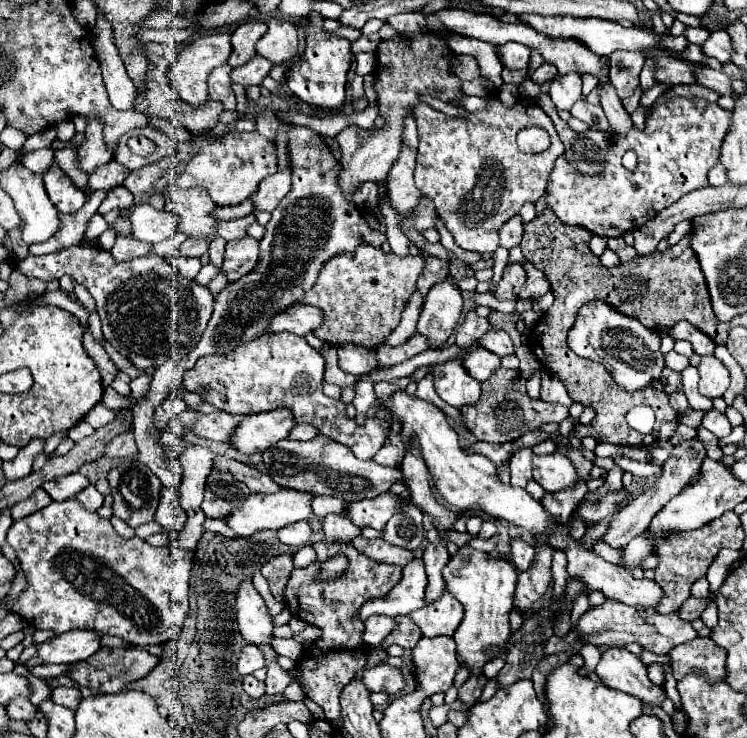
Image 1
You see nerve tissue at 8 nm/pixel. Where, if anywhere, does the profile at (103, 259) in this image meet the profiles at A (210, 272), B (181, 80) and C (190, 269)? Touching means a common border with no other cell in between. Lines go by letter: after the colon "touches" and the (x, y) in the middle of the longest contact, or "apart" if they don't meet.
A: touches (199, 284)
B: apart
C: touches (176, 269)

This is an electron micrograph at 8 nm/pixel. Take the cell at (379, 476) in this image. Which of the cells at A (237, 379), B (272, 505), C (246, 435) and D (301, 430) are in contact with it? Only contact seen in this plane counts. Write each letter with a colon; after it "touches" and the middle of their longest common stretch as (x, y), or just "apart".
A: touches (346, 446)
B: touches (298, 490)
C: touches (274, 443)
D: touches (303, 440)

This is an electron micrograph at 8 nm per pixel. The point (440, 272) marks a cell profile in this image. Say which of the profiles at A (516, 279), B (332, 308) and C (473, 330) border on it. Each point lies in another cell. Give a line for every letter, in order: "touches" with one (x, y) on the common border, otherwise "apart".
A: apart
B: touches (423, 270)
C: apart

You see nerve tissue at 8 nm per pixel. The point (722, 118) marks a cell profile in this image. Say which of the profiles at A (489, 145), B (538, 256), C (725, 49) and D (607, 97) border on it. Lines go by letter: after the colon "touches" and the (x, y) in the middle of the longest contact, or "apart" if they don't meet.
A: touches (550, 173)
B: touches (566, 223)
C: apart
D: touches (623, 136)

